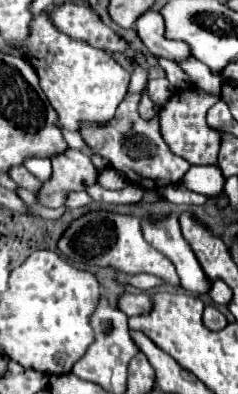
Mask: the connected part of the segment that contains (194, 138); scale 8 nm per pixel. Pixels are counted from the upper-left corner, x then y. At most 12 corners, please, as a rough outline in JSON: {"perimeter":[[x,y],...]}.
{"perimeter":[[200,88],[160,106],[168,148],[190,164],[218,164],[220,132],[206,124],[218,102]]}

